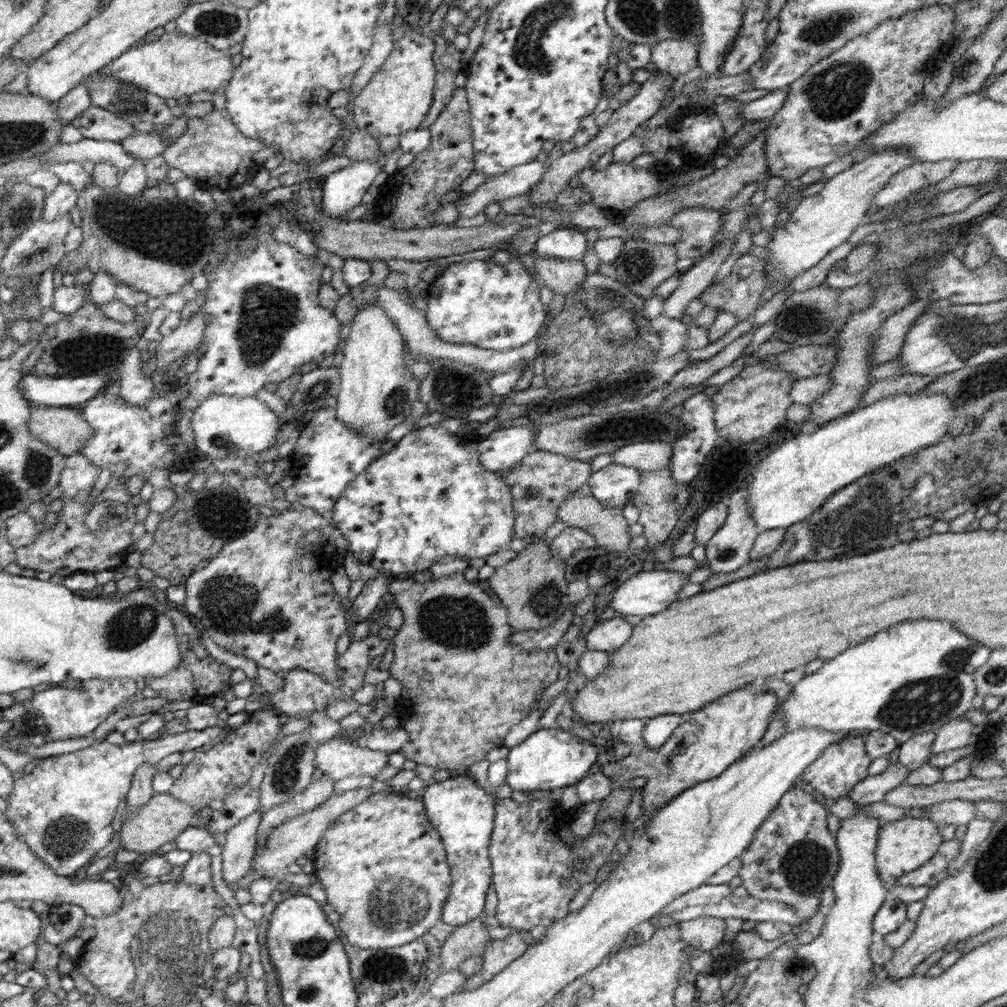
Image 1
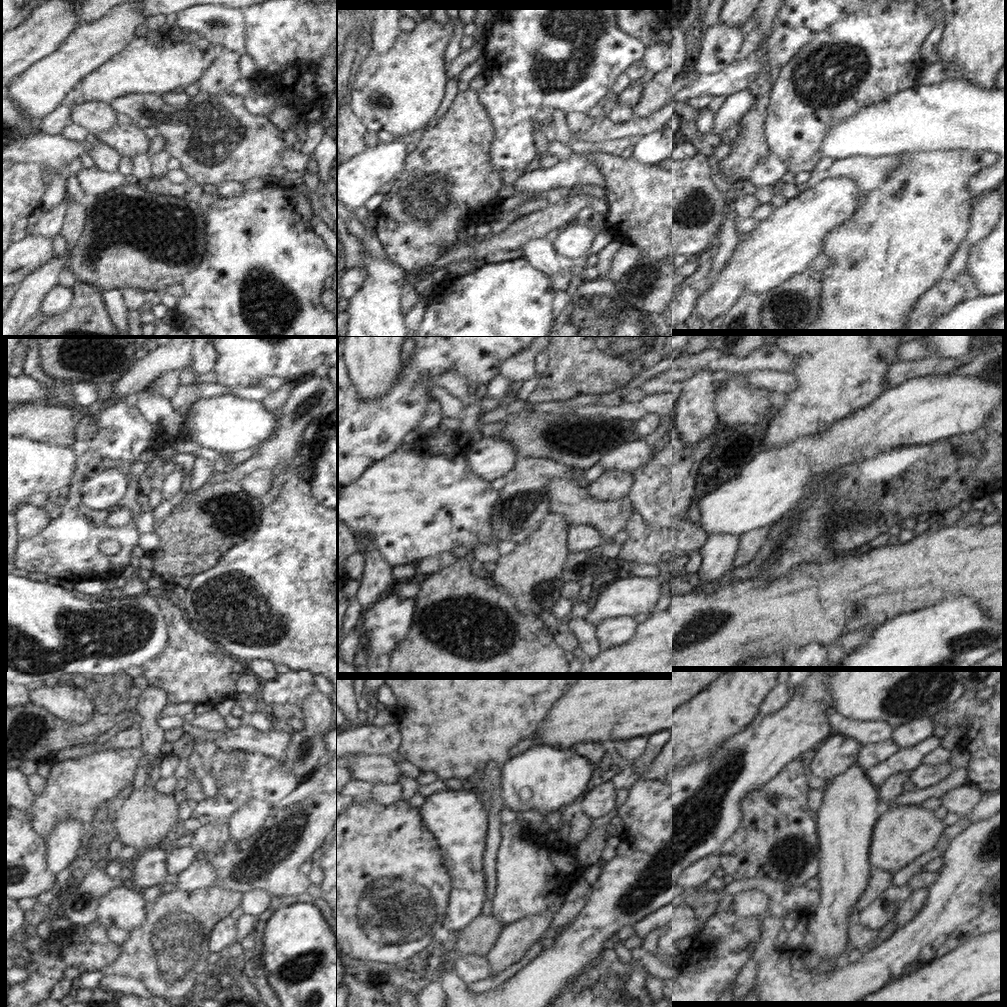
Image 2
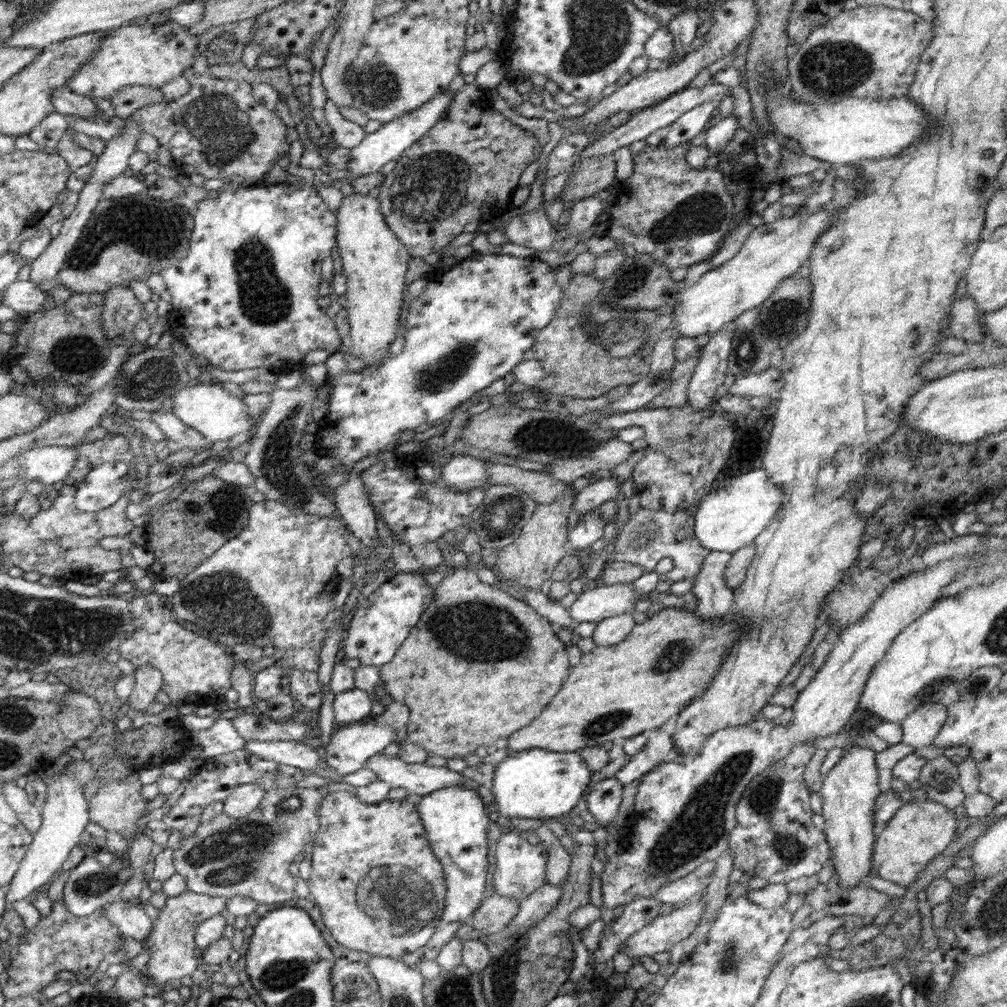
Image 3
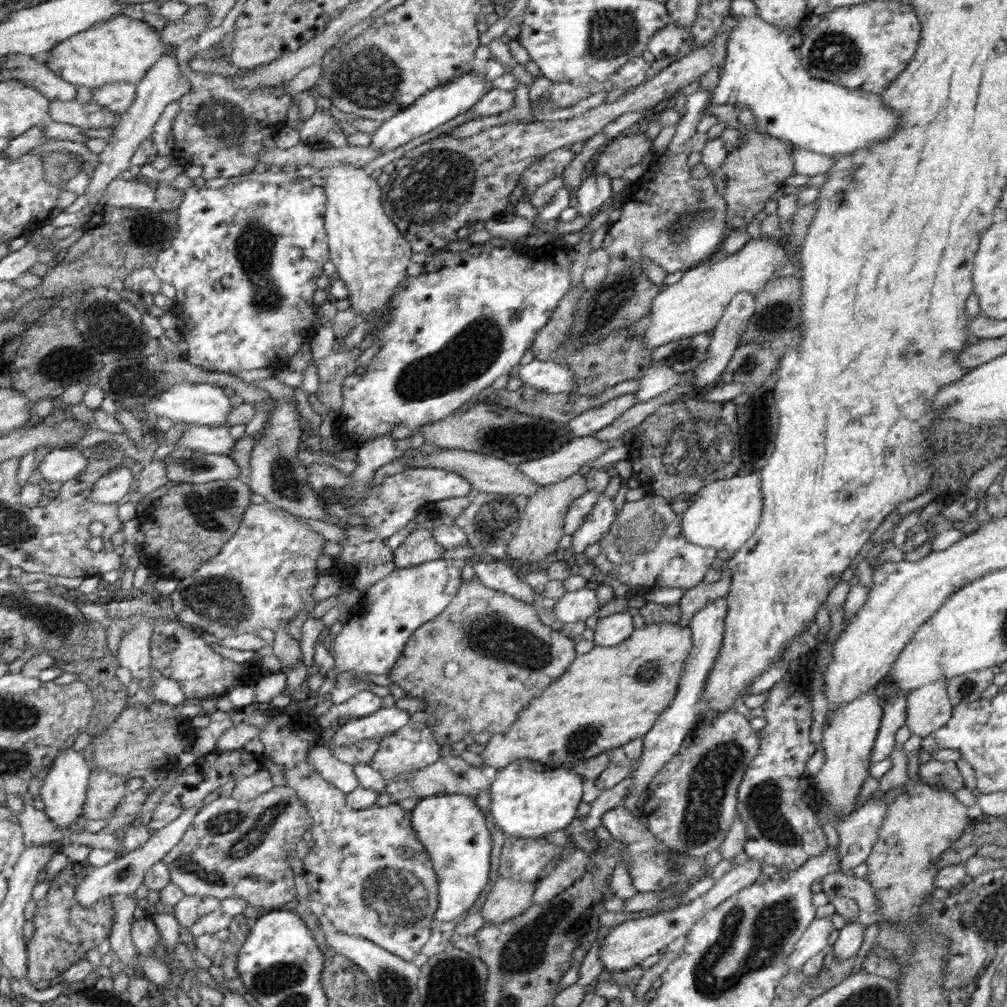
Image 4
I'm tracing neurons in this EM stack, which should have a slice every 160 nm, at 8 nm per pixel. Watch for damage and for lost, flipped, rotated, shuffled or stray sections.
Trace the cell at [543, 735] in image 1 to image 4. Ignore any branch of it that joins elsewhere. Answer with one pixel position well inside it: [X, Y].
[528, 800]

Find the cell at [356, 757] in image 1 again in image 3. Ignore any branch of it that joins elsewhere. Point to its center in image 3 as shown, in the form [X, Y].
[417, 779]

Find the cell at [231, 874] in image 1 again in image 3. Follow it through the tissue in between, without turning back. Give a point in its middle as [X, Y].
[245, 800]

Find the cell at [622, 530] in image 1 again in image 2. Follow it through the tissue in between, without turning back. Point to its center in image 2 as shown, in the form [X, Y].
[566, 498]

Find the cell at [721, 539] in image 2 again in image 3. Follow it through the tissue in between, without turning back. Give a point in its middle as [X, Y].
[716, 601]

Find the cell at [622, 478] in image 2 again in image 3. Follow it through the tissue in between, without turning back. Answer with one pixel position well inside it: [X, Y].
[595, 494]

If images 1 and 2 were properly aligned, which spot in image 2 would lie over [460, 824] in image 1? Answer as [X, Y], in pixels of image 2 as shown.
[461, 832]

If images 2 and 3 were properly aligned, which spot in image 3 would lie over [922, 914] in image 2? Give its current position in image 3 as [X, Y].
[930, 920]

